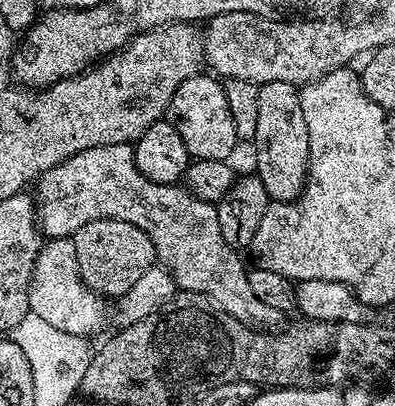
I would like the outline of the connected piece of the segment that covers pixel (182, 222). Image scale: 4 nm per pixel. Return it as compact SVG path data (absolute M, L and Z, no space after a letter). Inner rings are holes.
M130 144L125 145L98 145L97 147L89 147L85 151L81 151L77 155L73 155L69 159L65 159L57 167L53 167L49 171L45 171L34 182L33 196L35 199L35 219L39 223L42 236L50 239L52 237L69 237L74 238L75 233L81 227L85 227L85 223L93 223L97 219L117 219L125 223L133 223L133 227L141 227L141 231L145 231L145 235L149 235L149 239L153 241L155 248L155 256L158 264L171 272L171 278L176 283L176 286L182 292L196 293L207 298L220 313L229 315L233 319L237 319L242 325L249 325L252 329L260 331L271 331L276 328L275 325L281 317L281 311L275 307L268 307L265 303L261 303L261 299L257 299L257 295L253 295L253 290L249 287L249 279L247 278L249 269L248 266L243 266L243 261L239 258L240 250L234 245L225 243L225 239L221 235L221 223L219 222L218 208L210 201L202 201L191 194L190 189L182 184L166 185L165 183L153 183L153 179L145 179L145 175L141 175L141 171L137 171L137 163L135 162L135 151Z

